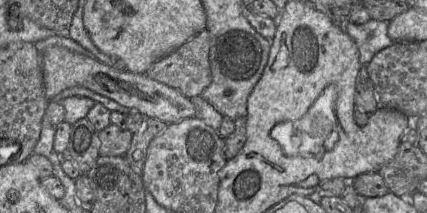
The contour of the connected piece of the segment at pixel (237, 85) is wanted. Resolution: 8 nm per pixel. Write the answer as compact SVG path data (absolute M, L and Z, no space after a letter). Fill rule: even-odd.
M214 45L210 48L209 60L212 72L212 82L203 91L201 97L211 104L223 117L237 120L247 117L247 102L256 84L262 77L264 68L247 80L233 80L222 72L215 57Z

